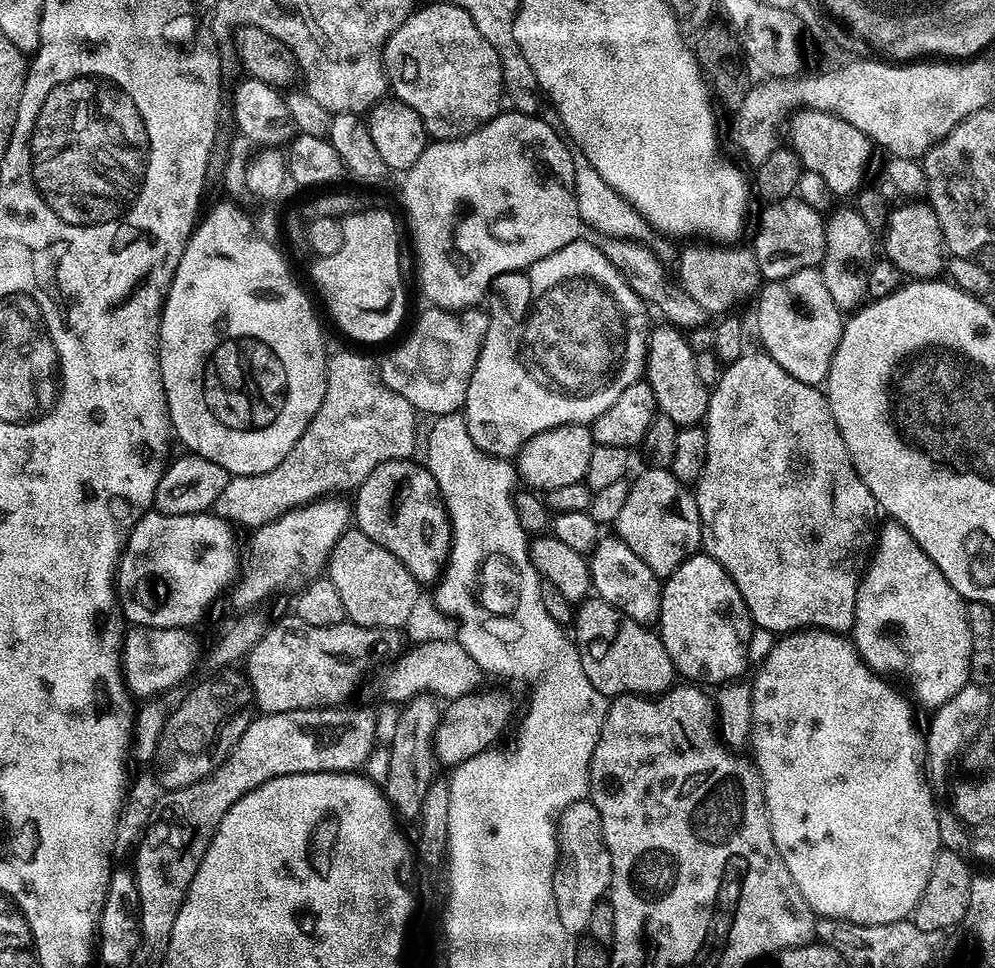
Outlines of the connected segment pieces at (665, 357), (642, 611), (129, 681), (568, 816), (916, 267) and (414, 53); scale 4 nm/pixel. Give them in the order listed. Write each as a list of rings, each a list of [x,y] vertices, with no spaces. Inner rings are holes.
[[[660,322],[648,333],[648,359],[646,379],[654,398],[659,415],[670,418],[681,426],[696,426],[708,414],[708,393],[710,388],[698,376],[697,353],[692,351],[687,335],[675,325]]]
[[[615,534],[601,535],[599,542],[590,553],[588,566],[589,574],[592,575],[592,587],[599,599],[610,602],[610,606],[614,606],[621,616],[634,618],[634,622],[639,624],[652,626],[659,621],[661,577],[656,576],[654,570],[650,570],[650,566],[646,566],[646,562],[642,562],[642,558],[638,558],[638,554],[634,554],[634,550],[630,550],[630,546],[626,546],[626,542],[622,542],[619,536]]]
[[[138,627],[125,629],[120,667],[128,694],[138,700],[153,699],[178,685],[196,666],[194,642],[187,629]]]
[[[585,798],[571,804],[558,818],[558,843],[563,859],[568,859],[572,872],[558,870],[554,874],[554,902],[558,906],[558,918],[562,926],[573,938],[588,932],[594,910],[609,895],[612,887],[612,863],[610,862],[610,850],[606,850],[606,842],[602,838],[602,818],[598,818],[598,810],[592,804],[591,799]]]
[[[902,202],[888,213],[888,222],[882,229],[882,252],[887,260],[894,262],[905,277],[912,280],[934,280],[945,271],[946,249],[942,238],[942,226],[938,214],[934,214],[927,202]]]
[[[451,2],[419,8],[409,12],[404,24],[398,26],[384,43],[384,72],[388,76],[388,87],[395,99],[406,102],[406,106],[418,114],[433,141],[457,140],[500,115],[499,99],[505,92],[502,62],[494,46],[482,38],[482,33],[474,26],[474,18],[470,18],[466,10]]]

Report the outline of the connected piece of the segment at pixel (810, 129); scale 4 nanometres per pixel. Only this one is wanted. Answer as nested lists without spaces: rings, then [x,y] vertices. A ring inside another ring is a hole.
[[[801,107],[793,111],[791,116],[792,121],[789,124],[787,121],[786,124],[787,143],[800,163],[807,171],[819,174],[837,197],[851,197],[865,183],[864,171],[868,168],[868,159],[874,153],[872,141],[866,134],[862,134],[862,130],[850,126],[850,122],[841,116],[832,116],[829,112]]]

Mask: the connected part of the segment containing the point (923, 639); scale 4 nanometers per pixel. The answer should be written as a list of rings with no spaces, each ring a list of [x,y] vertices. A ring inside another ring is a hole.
[[[888,522],[885,528],[883,525],[879,529],[876,550],[858,586],[850,636],[864,663],[873,672],[884,678],[890,677],[891,672],[897,672],[912,687],[917,702],[925,704],[928,710],[935,710],[942,702],[954,698],[954,694],[958,694],[958,690],[969,683],[972,639],[967,603],[958,590],[946,582],[946,574],[934,566],[926,550],[922,550],[909,532],[895,522]]]

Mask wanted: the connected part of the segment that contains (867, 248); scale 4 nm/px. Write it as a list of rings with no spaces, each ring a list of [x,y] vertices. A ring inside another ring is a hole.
[[[855,207],[839,208],[826,220],[826,254],[819,269],[830,298],[834,298],[834,306],[838,306],[841,313],[848,314],[861,307],[869,295],[868,273],[878,252],[878,240],[872,237],[875,236],[874,229]]]

